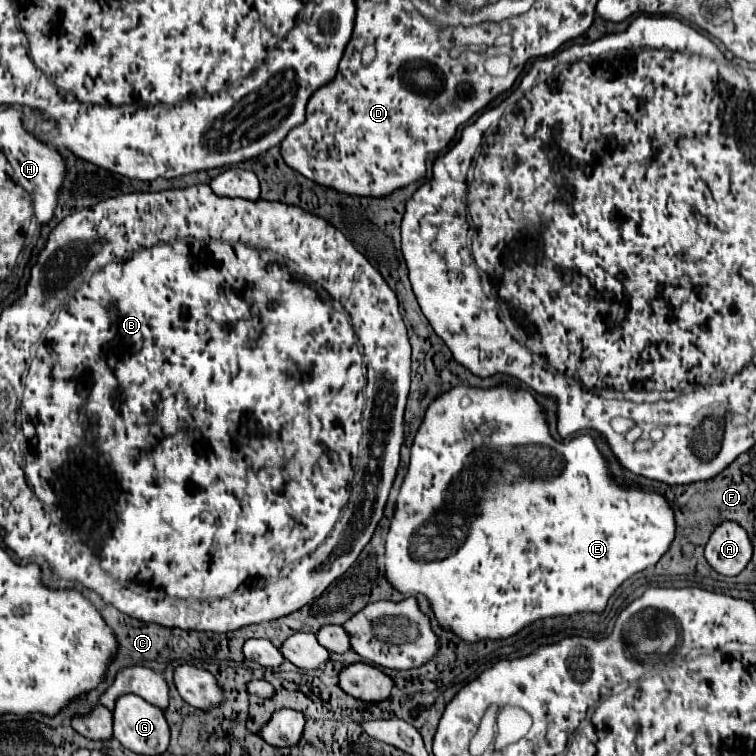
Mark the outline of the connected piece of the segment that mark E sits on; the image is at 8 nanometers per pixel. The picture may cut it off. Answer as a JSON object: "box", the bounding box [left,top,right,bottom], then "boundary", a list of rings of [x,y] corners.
{"box":[386,385,674,641],"boundary":[[[508,385],[492,389],[474,389],[474,387],[454,387],[448,393],[432,401],[426,411],[426,417],[414,437],[410,467],[404,477],[396,511],[390,523],[386,537],[386,577],[388,581],[406,595],[422,593],[428,597],[438,623],[458,635],[462,641],[480,641],[480,639],[506,639],[518,633],[524,625],[554,615],[574,615],[578,611],[596,611],[600,613],[606,607],[610,595],[634,573],[654,567],[658,559],[668,551],[674,539],[674,513],[668,507],[668,501],[658,493],[646,493],[642,489],[622,489],[608,475],[608,463],[600,455],[594,439],[590,435],[578,435],[574,439],[556,441],[548,433],[546,417],[542,407],[534,397],[524,389],[510,389]]]}

